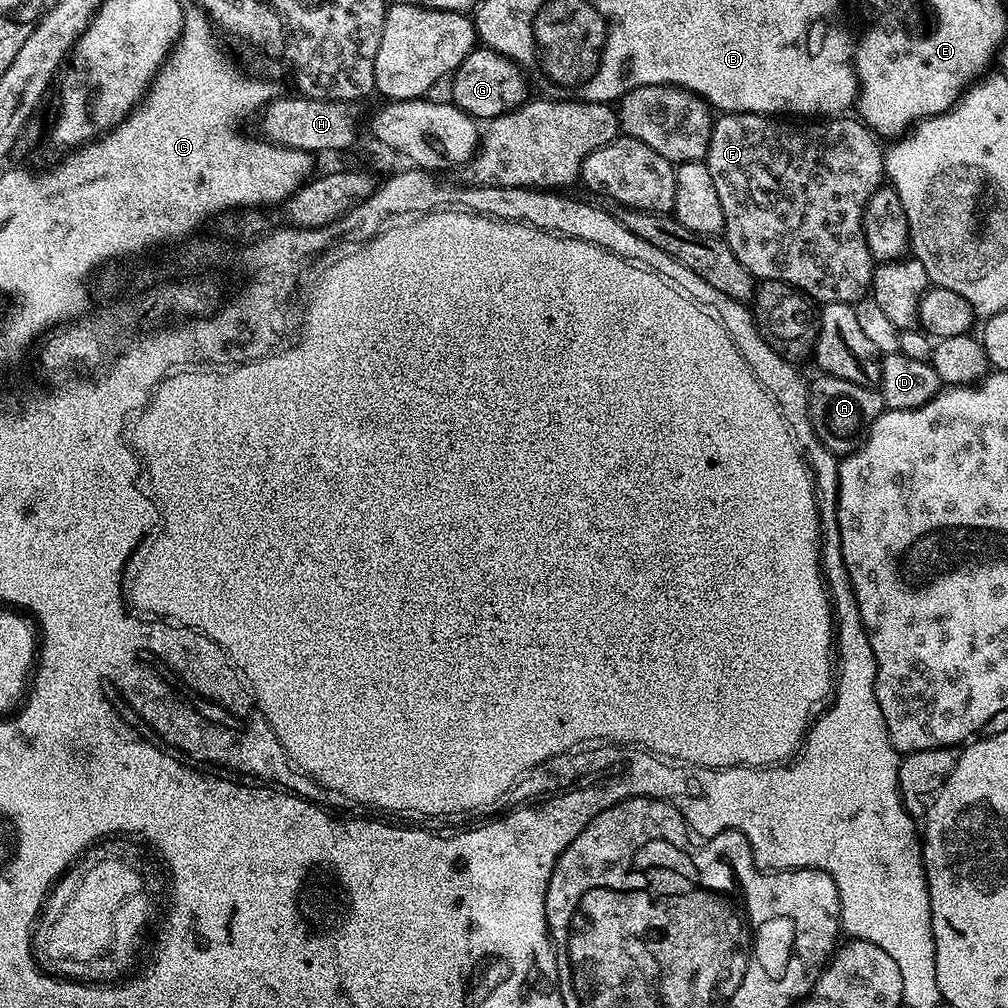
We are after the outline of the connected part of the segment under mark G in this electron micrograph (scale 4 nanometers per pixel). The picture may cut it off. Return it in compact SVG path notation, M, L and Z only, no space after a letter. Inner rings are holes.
M483 46L473 48L471 54L456 67L455 72L451 73L451 80L451 103L461 108L467 116L480 122L493 120L504 112L513 112L530 96L525 73L521 72L519 66L510 58L498 54L493 48Z

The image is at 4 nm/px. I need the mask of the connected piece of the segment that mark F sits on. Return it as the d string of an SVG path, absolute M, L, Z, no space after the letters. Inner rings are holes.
M726 112L715 117L706 157L710 178L714 178L714 187L718 190L718 202L722 202L722 214L724 215L722 236L727 240L730 250L736 255L738 262L742 262L742 266L746 266L746 270L750 270L753 278L759 278L761 281L781 280L782 283L792 287L789 289L795 290L821 305L855 305L869 295L872 286L874 261L866 246L864 207L867 205L868 199L885 183L885 149L867 124L856 118L847 120L848 118L847 115L841 114L835 118L821 119L819 122L789 122L787 119L762 112Z

